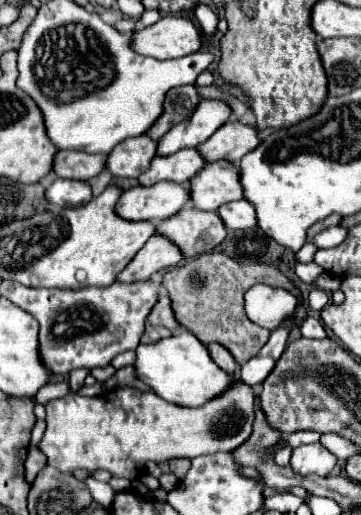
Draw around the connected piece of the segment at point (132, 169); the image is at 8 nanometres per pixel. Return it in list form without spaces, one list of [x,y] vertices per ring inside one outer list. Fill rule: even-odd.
[[[147,135],[133,137],[121,141],[111,153],[107,161],[107,169],[115,177],[139,177],[149,169],[151,159],[157,155],[157,141]]]

